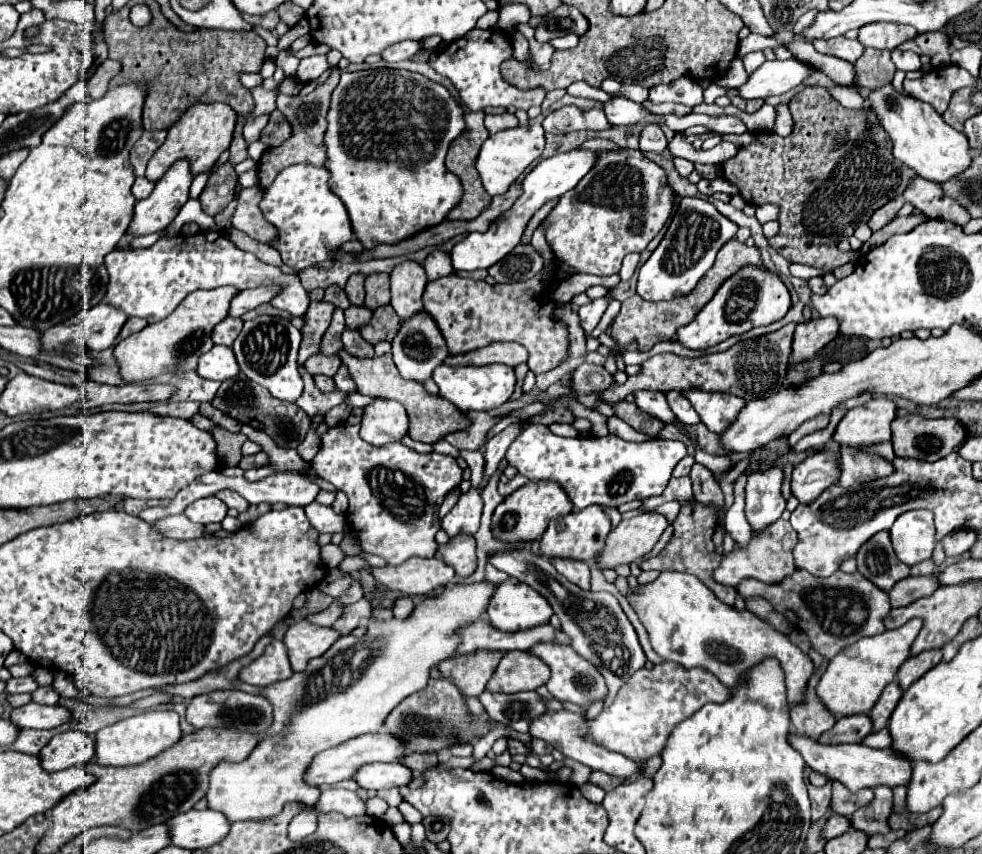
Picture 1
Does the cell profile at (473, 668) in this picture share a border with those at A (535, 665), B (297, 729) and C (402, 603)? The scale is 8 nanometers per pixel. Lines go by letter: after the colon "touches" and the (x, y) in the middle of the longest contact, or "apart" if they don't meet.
A: touches (494, 671)
B: touches (447, 659)
C: apart

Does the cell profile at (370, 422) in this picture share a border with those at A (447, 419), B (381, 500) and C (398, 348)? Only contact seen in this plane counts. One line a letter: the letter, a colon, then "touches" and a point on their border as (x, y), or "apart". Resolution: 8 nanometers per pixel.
A: touches (401, 405)
B: touches (373, 444)
C: apart

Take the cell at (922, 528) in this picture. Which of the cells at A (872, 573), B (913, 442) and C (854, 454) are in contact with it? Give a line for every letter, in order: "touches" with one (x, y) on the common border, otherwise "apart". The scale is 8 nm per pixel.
A: touches (895, 552)
B: apart
C: apart

